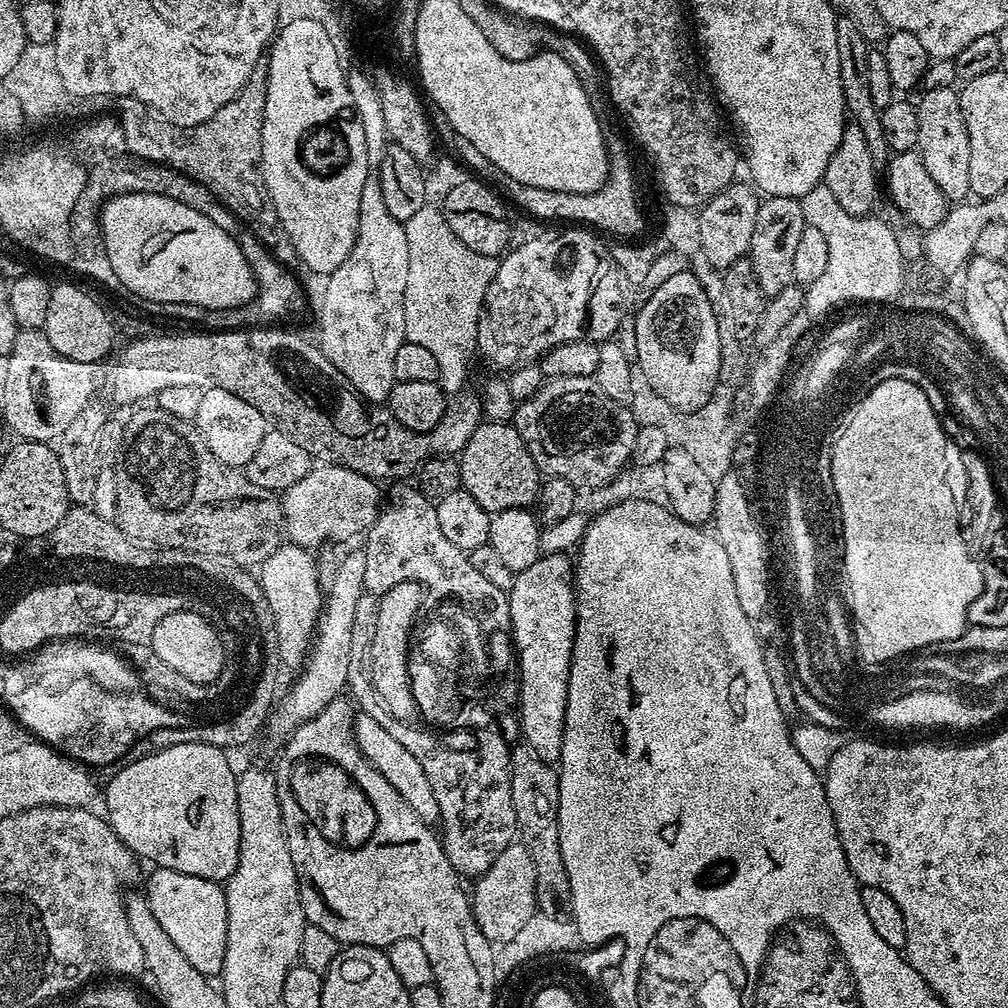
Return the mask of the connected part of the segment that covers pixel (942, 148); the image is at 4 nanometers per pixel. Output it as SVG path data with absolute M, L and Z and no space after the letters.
M932 88L921 100L919 155L928 173L942 190L946 200L964 202L969 199L970 186L970 134L966 130L966 118L960 105L961 93L952 88Z

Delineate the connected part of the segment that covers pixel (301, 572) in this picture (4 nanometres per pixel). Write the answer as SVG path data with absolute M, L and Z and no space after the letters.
M285 543L266 562L259 565L258 581L270 602L270 612L278 634L278 654L285 669L299 669L305 663L314 643L314 633L322 615L322 581L317 561L307 548Z

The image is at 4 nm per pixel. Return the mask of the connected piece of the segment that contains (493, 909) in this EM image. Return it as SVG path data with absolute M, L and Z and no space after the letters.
M514 842L494 858L494 866L486 870L475 881L476 889L471 889L470 903L472 913L478 923L483 924L488 936L507 940L515 936L517 929L526 926L536 907L536 875L534 861L530 858L530 850L519 842Z

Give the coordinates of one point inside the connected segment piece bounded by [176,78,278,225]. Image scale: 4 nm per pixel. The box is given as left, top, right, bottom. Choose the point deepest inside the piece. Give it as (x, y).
(227, 155)

